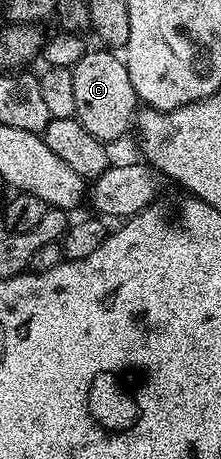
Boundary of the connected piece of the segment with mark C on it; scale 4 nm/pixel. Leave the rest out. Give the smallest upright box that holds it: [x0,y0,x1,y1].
[71,49,138,143]

